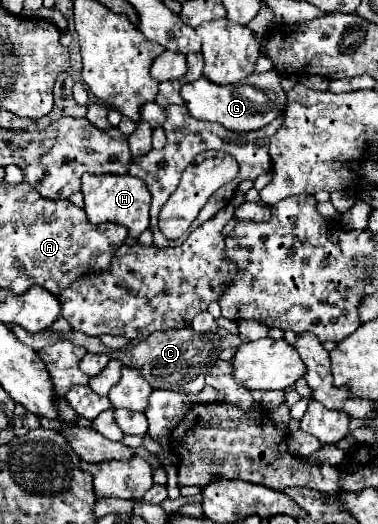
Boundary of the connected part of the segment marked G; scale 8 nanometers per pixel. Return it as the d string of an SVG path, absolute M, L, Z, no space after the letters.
M200 76L194 82L188 82L182 86L180 90L190 114L198 120L208 120L208 122L218 122L222 124L226 130L232 132L250 132L250 130L258 130L266 124L270 124L272 120L276 120L284 108L286 108L286 90L280 84L280 78L276 76L274 82L268 84L260 84L258 86L212 86L212 82L208 82L208 78Z

